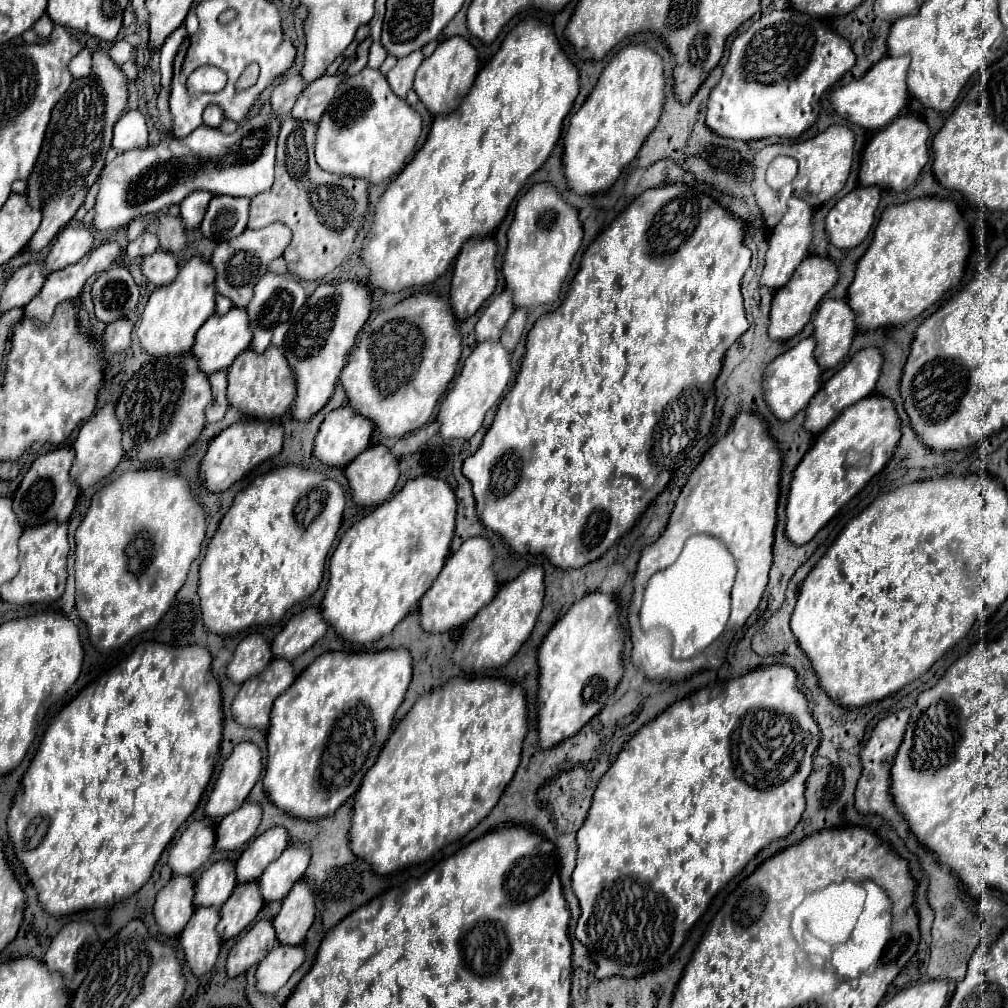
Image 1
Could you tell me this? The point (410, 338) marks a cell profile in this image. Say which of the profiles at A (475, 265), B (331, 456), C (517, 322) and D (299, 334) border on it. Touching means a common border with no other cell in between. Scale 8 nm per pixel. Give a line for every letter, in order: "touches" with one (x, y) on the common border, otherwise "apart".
A: touches (452, 310)
B: touches (362, 415)
C: apart
D: touches (351, 350)

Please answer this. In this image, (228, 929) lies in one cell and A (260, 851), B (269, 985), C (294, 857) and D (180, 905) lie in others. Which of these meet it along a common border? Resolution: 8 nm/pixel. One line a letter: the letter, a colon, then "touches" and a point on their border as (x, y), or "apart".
A: touches (247, 881)
B: apart
C: touches (261, 893)
D: apart

